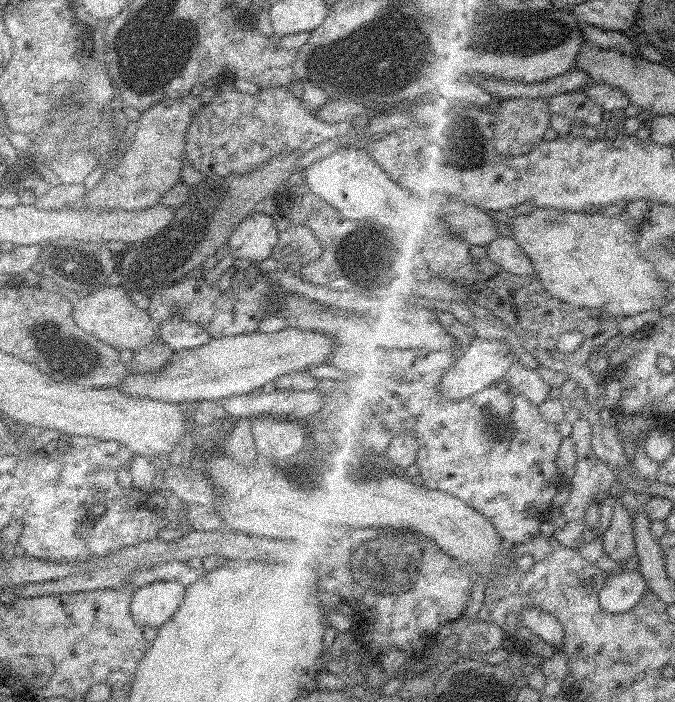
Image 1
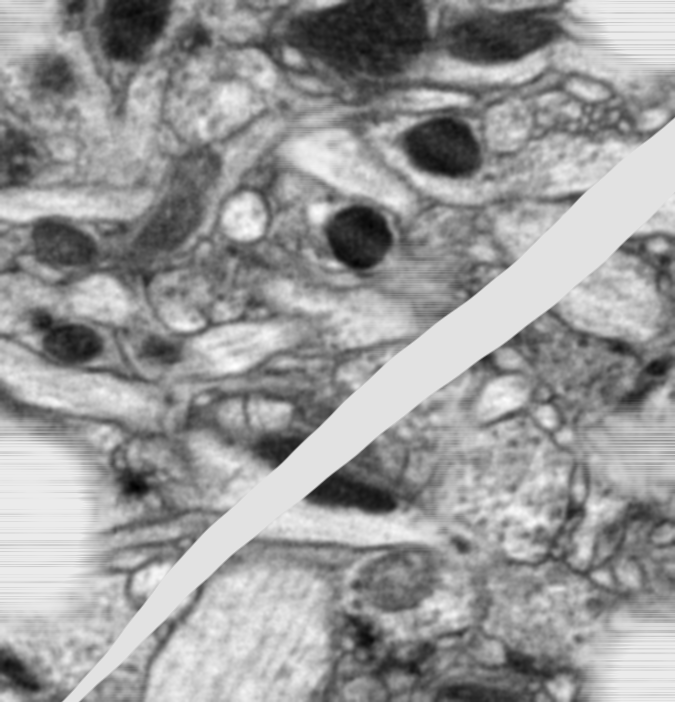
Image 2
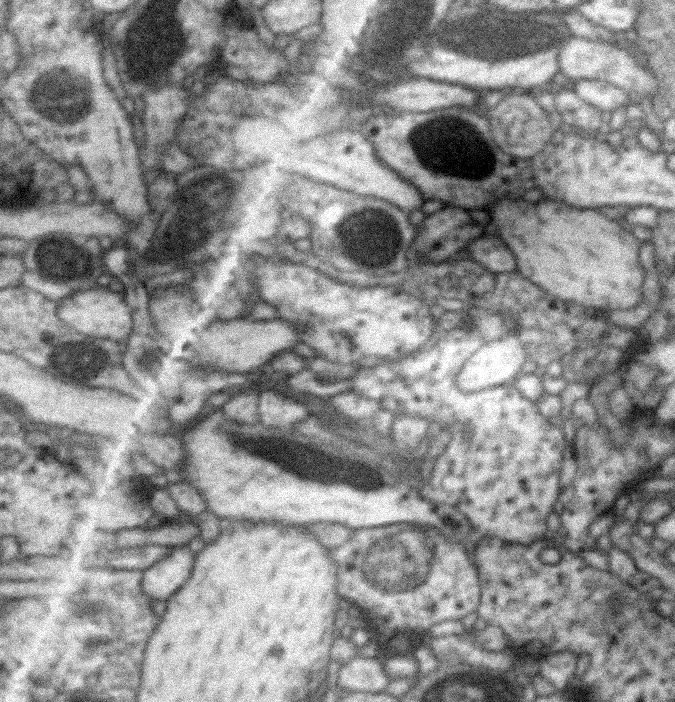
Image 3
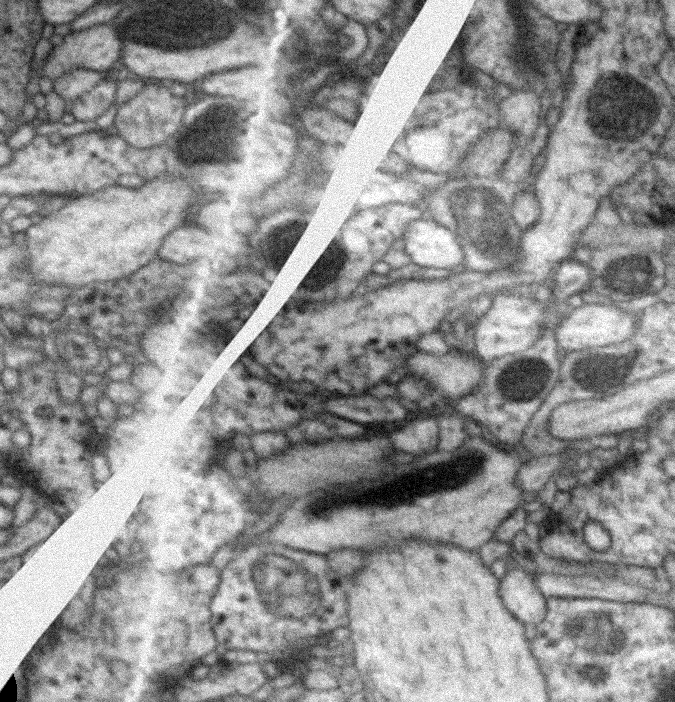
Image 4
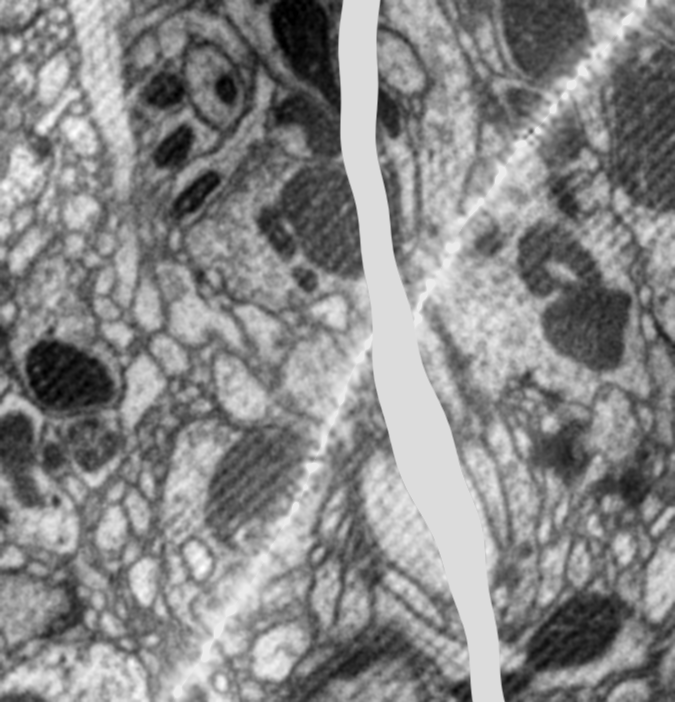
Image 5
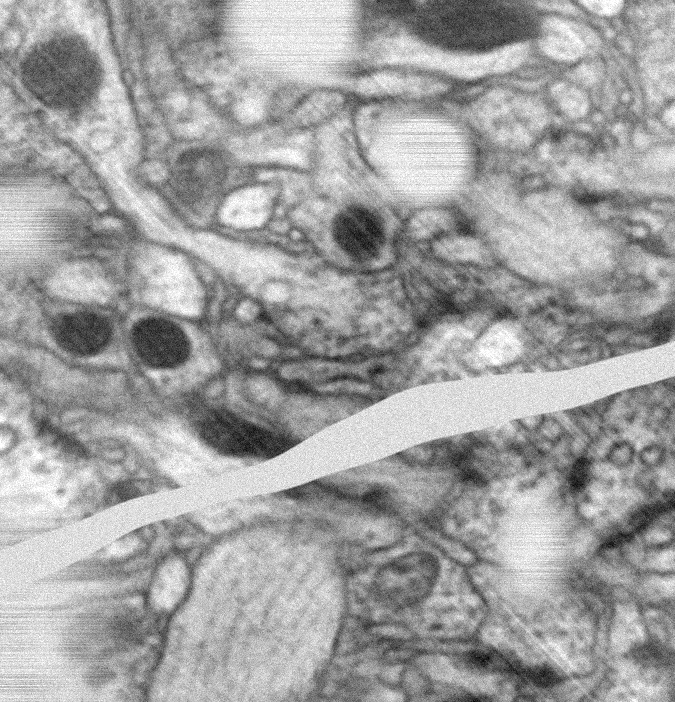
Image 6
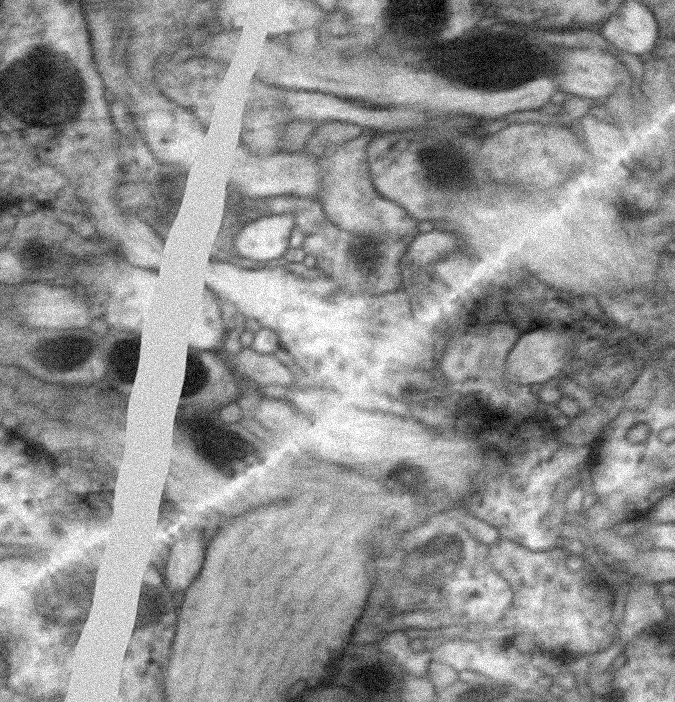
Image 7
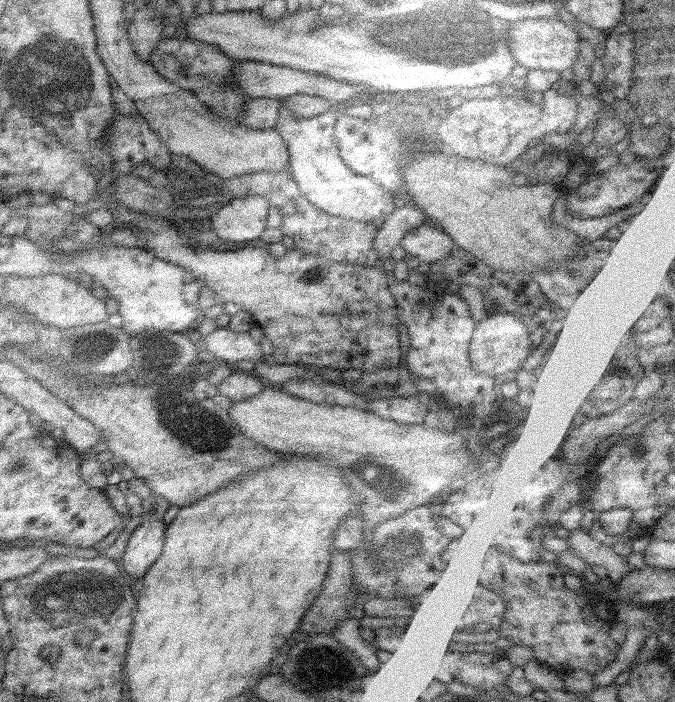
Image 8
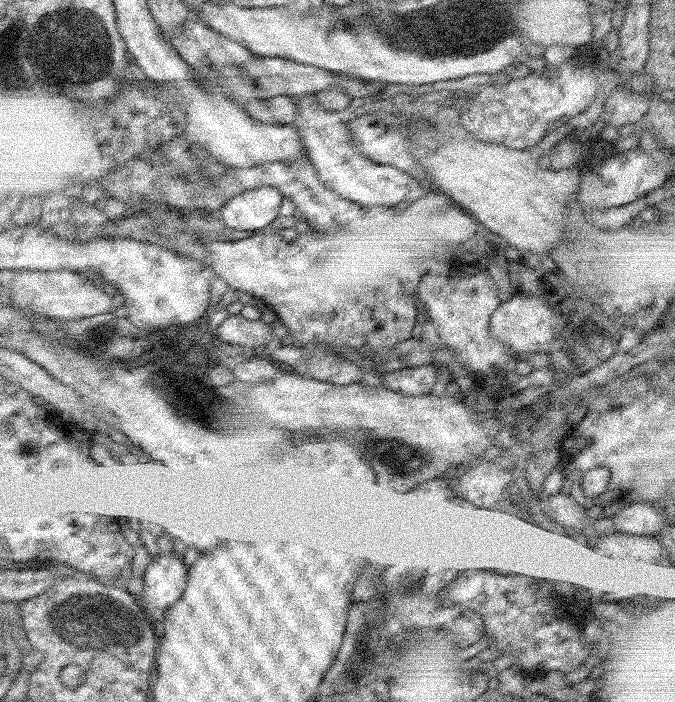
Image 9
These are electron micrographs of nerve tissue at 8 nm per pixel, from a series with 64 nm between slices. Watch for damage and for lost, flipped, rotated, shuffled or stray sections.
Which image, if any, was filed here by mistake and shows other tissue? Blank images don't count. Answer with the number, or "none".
5

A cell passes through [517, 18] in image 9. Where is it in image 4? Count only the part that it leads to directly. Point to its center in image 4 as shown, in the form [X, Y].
[98, 49]

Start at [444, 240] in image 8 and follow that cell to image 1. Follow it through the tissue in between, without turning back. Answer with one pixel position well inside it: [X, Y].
[507, 253]

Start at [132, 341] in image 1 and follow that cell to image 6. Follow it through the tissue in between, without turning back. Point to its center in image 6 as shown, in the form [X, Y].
[84, 280]

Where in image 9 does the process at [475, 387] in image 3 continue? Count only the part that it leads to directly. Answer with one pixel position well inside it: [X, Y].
[527, 323]

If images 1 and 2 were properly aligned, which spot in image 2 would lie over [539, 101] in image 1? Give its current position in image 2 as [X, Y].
[527, 101]

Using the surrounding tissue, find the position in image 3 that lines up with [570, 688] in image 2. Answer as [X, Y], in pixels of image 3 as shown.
[565, 670]

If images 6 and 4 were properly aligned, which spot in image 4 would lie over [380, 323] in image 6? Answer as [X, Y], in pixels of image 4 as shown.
[292, 354]

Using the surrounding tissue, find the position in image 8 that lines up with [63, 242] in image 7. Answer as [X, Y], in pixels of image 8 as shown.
[75, 233]

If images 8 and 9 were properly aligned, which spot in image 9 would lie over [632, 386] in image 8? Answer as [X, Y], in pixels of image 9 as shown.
[612, 347]

